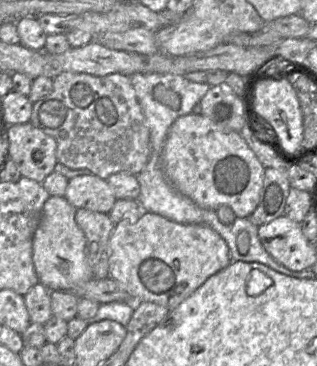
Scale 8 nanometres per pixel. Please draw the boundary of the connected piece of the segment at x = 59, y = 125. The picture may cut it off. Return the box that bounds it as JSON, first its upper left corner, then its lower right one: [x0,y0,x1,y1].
[31,72,150,179]

